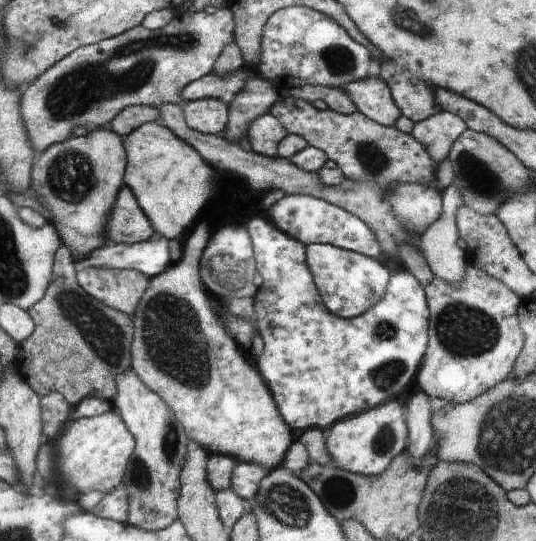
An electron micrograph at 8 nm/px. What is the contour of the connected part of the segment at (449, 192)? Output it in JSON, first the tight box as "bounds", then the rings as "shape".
{"bounds":[414,181,468,283],"shape":[[[454,181],[443,190],[441,200],[443,202],[442,216],[430,228],[427,228],[422,233],[422,236],[416,238],[414,243],[425,254],[429,267],[434,275],[443,278],[445,282],[450,281],[451,283],[457,283],[463,279],[465,266],[468,261],[464,251],[458,247],[458,242],[456,240],[459,238],[459,230],[455,223],[456,211],[459,209],[459,206],[464,205],[465,202]]]}

